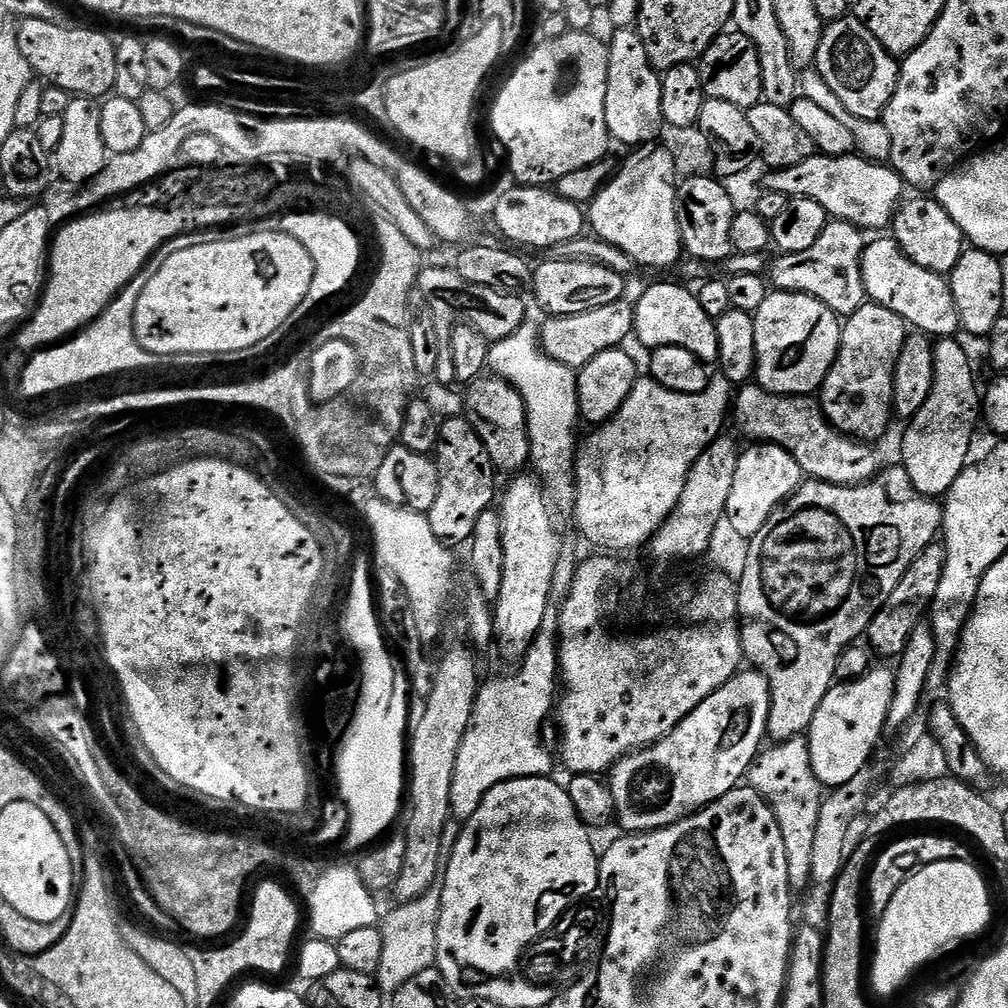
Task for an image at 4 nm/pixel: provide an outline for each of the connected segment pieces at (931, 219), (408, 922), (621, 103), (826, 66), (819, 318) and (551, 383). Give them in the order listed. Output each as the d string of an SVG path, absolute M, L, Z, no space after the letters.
M935 198L905 199L896 209L890 232L899 248L915 264L931 272L951 274L954 266L958 266L958 258L962 258L966 250L966 237L963 230L958 226L958 222L954 222L954 218L950 218L950 214L946 214L944 207Z
M450 816L443 826L442 841L438 850L438 867L434 882L431 888L418 899L405 901L397 905L380 924L380 933L383 935L382 965L377 972L377 984L380 991L386 996L391 996L402 985L435 965L437 950L437 926L438 918L441 914L442 889L445 886L446 870L448 869L450 858L453 857L454 846L457 845L458 838L461 837L463 821Z
M635 27L616 28L608 46L606 126L613 141L631 146L648 146L666 125L662 114L662 76L650 62L646 46Z
M851 14L825 27L814 68L824 79L826 86L830 86L834 94L838 94L842 106L846 106L850 114L867 120L879 120L883 117L900 77L897 57L891 56L882 42L878 42L878 38L874 38L870 30L866 30L863 22Z
M769 291L766 302L758 306L754 314L756 321L756 370L755 379L759 387L768 392L776 392L780 396L811 397L819 393L824 386L828 371L836 362L840 352L841 317L830 310L818 298L807 296L801 292Z
M532 318L525 319L514 334L497 340L488 349L487 363L495 375L509 380L522 394L528 407L528 437L532 443L531 463L549 493L561 492L571 497L574 492L574 473L578 455L576 423L581 423L581 393L578 372L569 364L555 360L540 343L541 325Z

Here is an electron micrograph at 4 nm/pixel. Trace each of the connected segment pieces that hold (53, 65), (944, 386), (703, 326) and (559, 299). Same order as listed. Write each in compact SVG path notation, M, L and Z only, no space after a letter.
M38 18L21 19L20 28L16 32L18 46L22 46L22 54L26 62L30 62L33 73L41 81L58 86L72 93L73 97L86 96L89 98L104 98L114 89L114 50L113 37L104 32L95 32L92 28L67 28L67 23L51 24Z
M960 356L936 361L936 386L918 414L907 421L904 441L900 444L902 467L910 474L914 490L929 498L948 495L958 474L970 463L968 451L972 448L972 431L978 424L982 404L972 385L972 368Z
M652 284L637 299L635 339L640 339L648 347L655 350L662 346L682 346L690 350L698 359L705 362L716 362L720 359L720 342L716 320L702 310L702 302L695 291L683 288L680 284Z
M549 258L535 265L532 273L531 291L545 308L548 316L569 316L582 314L586 310L598 310L598 306L610 306L625 295L624 279L621 273L595 264L593 260L557 260Z

